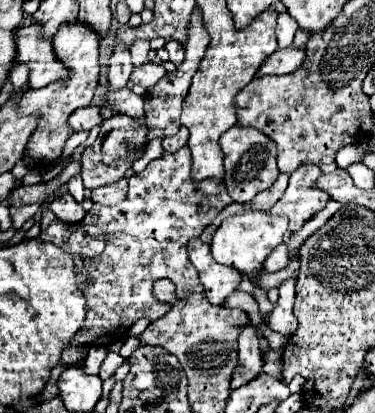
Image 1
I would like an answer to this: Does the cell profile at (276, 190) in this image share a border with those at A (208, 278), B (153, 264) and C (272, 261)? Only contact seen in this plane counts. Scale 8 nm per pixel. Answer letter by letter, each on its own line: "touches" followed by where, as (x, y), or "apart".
A: apart
B: apart
C: apart

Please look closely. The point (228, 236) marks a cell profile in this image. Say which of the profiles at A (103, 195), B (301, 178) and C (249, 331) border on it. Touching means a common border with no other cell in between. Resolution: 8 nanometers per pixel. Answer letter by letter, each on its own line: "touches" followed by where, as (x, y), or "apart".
A: apart
B: touches (288, 221)
C: apart

